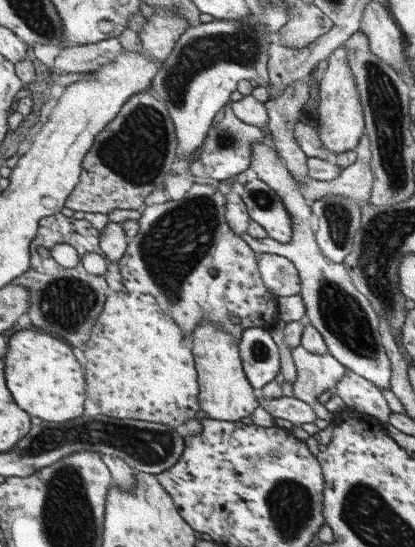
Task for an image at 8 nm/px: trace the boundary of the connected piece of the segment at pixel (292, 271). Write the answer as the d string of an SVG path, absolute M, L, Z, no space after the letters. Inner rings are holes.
M264 253L259 265L267 287L277 297L289 297L302 293L300 271L292 259L279 254Z

